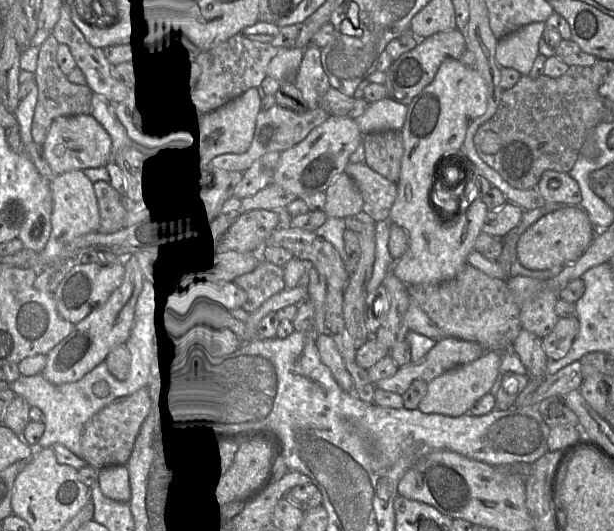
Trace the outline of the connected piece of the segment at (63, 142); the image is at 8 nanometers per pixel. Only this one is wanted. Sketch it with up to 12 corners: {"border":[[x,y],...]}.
{"border":[[91,115],[56,118],[42,145],[55,174],[106,167]]}

